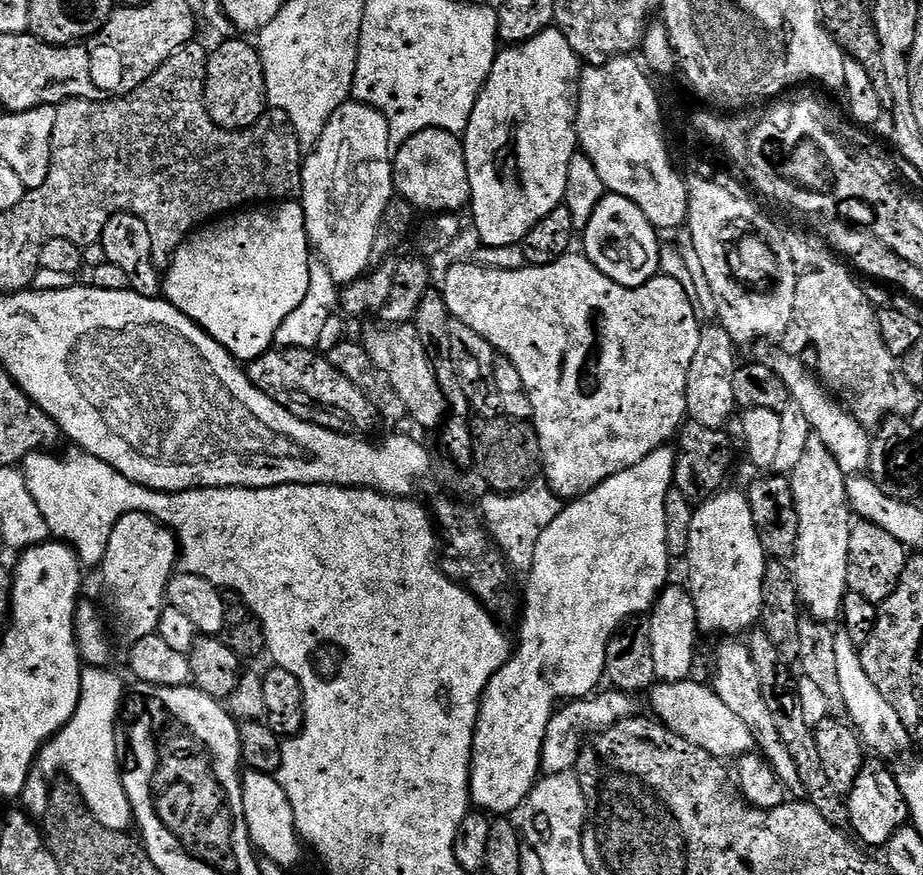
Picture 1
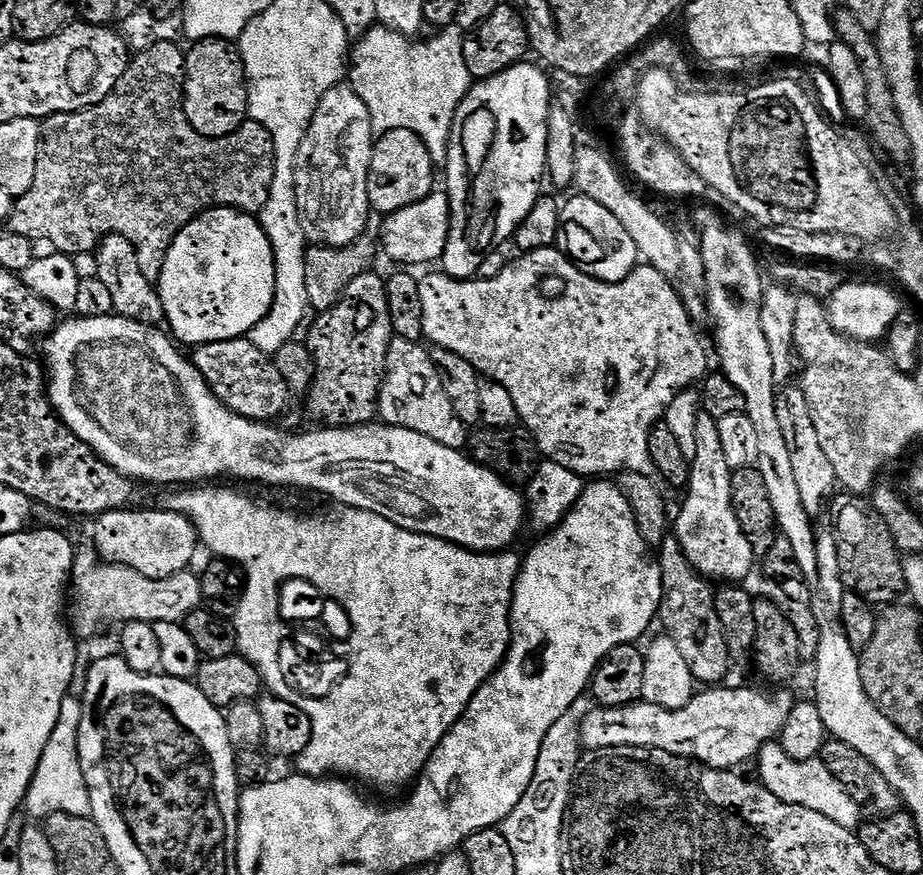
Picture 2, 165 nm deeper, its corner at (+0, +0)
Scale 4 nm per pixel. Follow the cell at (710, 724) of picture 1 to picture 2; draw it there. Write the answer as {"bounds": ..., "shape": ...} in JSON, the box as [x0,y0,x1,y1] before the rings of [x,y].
{"bounds":[756,741,864,831],"shape":[[[769,741],[761,746],[756,756],[757,762],[760,774],[760,776],[758,775],[759,781],[780,801],[789,802],[790,805],[804,806],[820,814],[826,814],[826,818],[830,818],[831,821],[852,831],[861,827],[864,817],[862,817],[859,804],[824,765],[815,761],[797,761],[788,756],[782,745],[775,741]]]}

